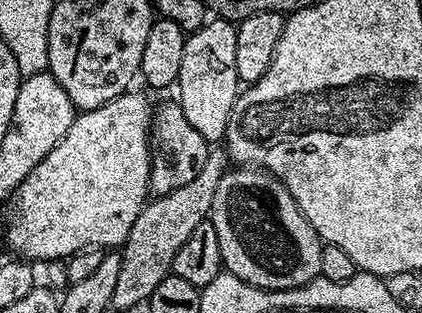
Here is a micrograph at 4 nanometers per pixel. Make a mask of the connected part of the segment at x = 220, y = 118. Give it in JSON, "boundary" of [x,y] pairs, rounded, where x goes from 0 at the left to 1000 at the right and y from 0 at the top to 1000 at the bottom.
{"boundary":[[[526,54],[493,58],[479,86],[450,102],[429,179],[429,233],[419,268],[419,326],[448,399],[486,438],[493,463],[521,454],[538,428],[552,335],[566,319],[571,268],[562,246],[559,77]]]}

